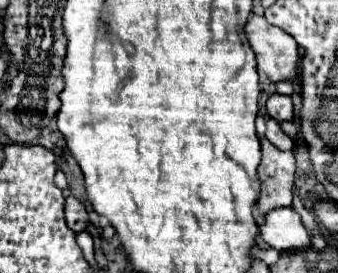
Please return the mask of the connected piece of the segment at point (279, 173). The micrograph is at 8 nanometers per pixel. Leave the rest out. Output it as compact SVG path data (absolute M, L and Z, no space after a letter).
M263 138L261 150L263 150L263 158L259 164L261 196L257 202L257 212L259 216L265 216L271 210L291 206L295 158L293 152L277 150L267 138Z

